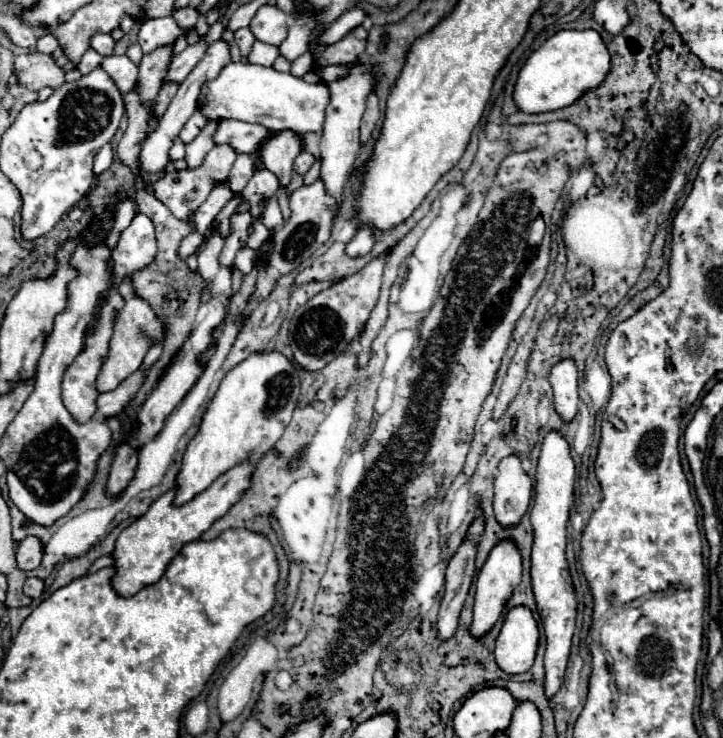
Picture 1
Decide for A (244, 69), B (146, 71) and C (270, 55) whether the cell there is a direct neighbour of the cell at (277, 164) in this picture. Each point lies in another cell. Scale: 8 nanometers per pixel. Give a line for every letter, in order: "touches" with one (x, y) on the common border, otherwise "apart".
A: touches (290, 130)
B: apart
C: apart

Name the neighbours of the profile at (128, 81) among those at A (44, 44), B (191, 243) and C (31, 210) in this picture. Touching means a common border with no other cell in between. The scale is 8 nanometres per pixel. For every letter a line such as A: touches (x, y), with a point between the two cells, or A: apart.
A: apart
B: apart
C: touches (112, 80)

